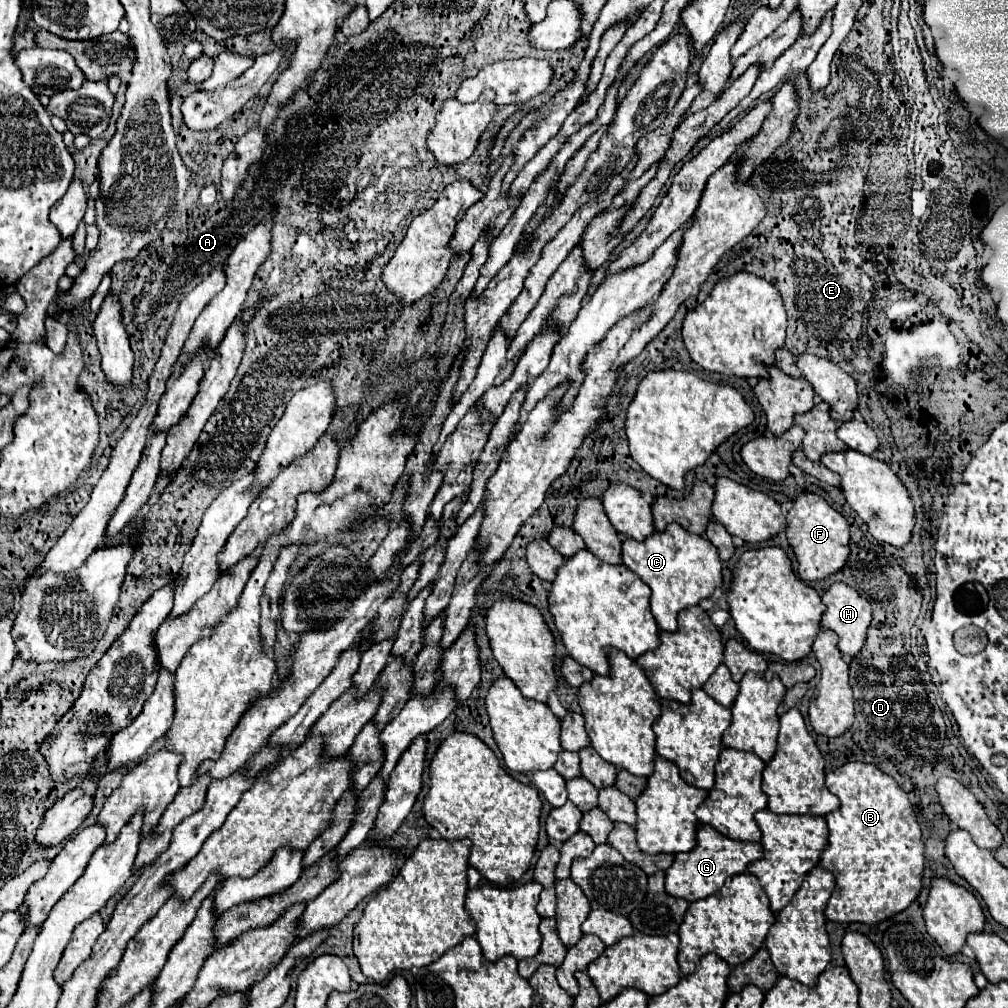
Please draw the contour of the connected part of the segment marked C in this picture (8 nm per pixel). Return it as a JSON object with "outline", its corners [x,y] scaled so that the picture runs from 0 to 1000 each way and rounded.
{"outline":[[[665,520],[659,528],[651,528],[639,538],[621,534],[617,540],[617,558],[645,581],[647,609],[659,627],[671,627],[673,607],[690,601],[696,593],[704,593],[716,581],[716,556],[710,544],[702,534],[685,530],[675,520]]]}

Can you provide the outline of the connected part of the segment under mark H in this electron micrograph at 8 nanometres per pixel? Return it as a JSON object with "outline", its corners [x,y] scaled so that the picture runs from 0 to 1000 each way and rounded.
{"outline":[[[835,577],[817,585],[815,597],[819,599],[815,623],[827,625],[833,631],[831,643],[835,649],[849,651],[859,637],[859,625],[865,617],[863,597]]]}

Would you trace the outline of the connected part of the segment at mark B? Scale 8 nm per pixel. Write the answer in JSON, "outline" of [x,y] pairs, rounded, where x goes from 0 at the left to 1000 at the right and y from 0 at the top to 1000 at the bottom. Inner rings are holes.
{"outline":[[[841,756],[819,768],[819,780],[833,792],[833,802],[819,810],[823,829],[815,861],[829,867],[829,883],[819,911],[825,915],[875,915],[899,903],[915,883],[917,837],[909,806],[889,774],[867,758]]]}

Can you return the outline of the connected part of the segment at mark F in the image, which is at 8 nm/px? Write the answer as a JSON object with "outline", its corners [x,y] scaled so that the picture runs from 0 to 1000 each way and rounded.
{"outline":[[[794,490],[780,512],[780,532],[794,558],[792,569],[796,575],[817,575],[833,567],[843,552],[843,524],[835,510],[831,510],[817,494],[810,490]]]}

